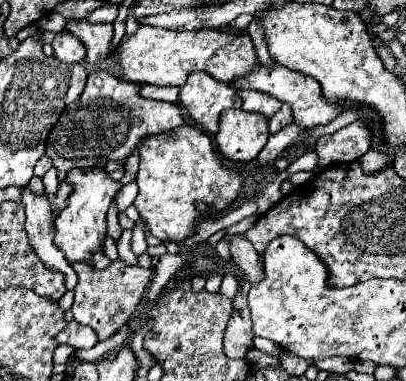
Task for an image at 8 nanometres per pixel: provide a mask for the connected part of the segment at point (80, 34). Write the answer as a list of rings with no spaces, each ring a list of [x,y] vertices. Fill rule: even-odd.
[[[67,20],[67,30],[85,44],[85,62],[89,66],[97,68],[109,56],[113,24],[87,24],[85,20]]]

